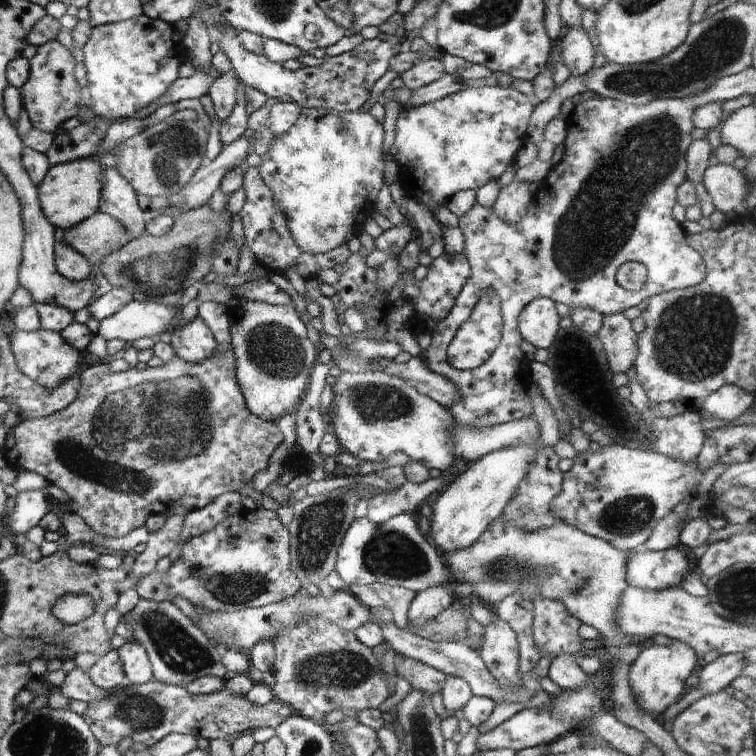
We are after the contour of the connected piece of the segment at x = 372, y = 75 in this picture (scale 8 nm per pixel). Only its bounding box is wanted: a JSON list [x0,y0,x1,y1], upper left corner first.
[220,21,405,112]

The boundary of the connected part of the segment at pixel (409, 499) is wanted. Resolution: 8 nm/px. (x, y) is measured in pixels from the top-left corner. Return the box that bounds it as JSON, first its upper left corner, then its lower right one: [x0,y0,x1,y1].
[366,471,453,524]

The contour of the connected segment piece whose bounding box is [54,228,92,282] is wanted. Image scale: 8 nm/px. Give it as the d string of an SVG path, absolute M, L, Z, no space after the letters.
M55 228L54 253L55 266L61 276L74 282L80 282L91 277L90 264L82 254L74 251L65 242L64 230Z

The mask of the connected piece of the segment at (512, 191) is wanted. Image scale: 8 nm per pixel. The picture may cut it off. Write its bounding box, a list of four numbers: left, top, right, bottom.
[494,180,532,224]

